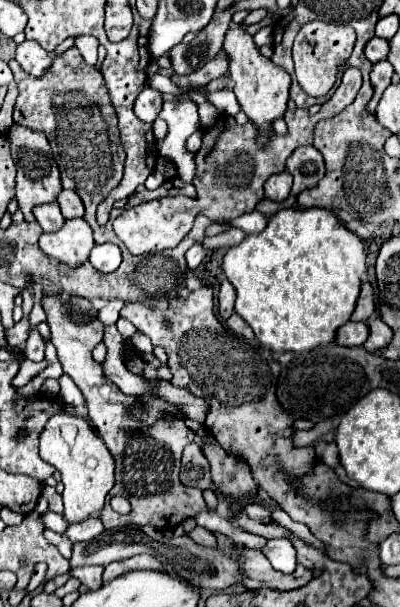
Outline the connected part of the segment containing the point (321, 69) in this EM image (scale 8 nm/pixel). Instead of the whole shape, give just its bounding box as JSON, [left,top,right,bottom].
[293,20,355,96]

